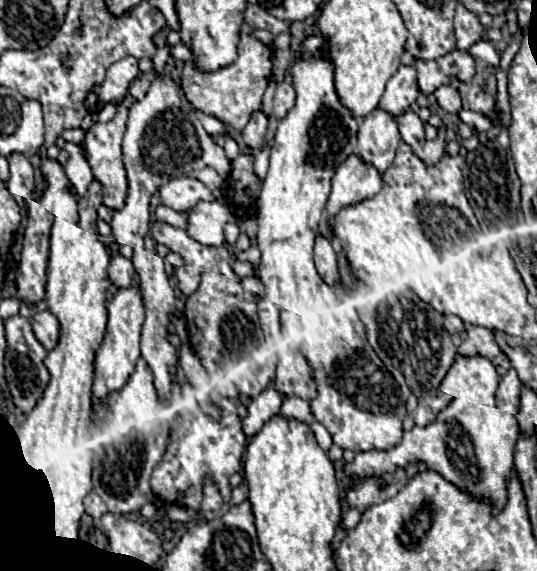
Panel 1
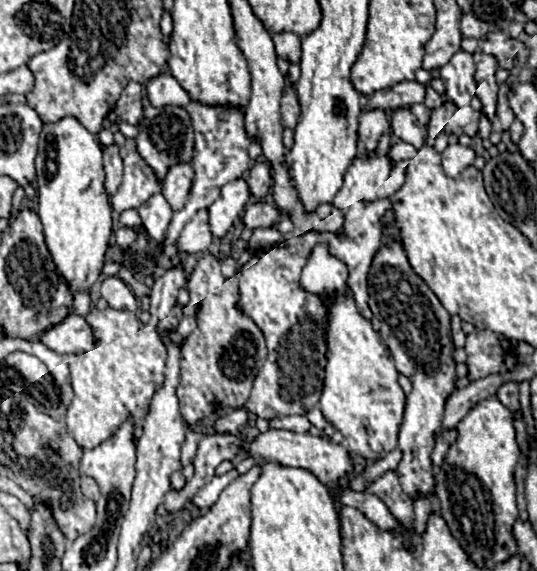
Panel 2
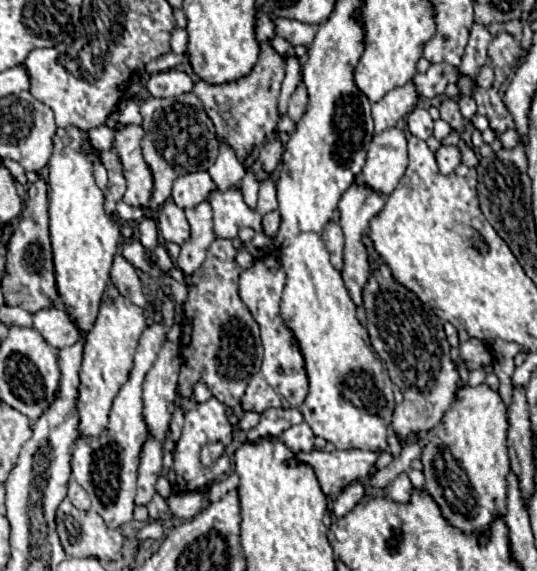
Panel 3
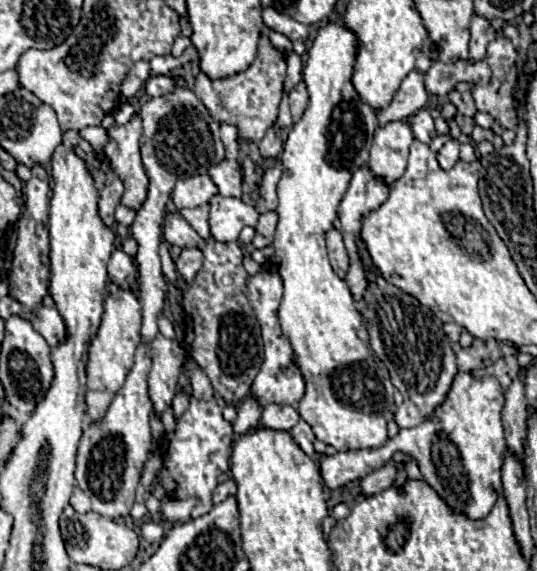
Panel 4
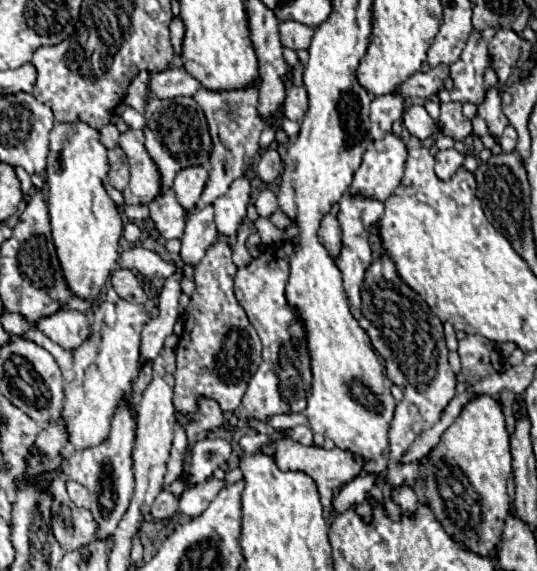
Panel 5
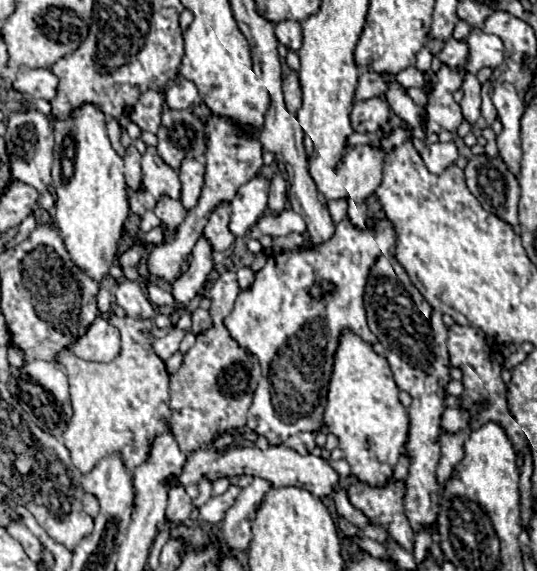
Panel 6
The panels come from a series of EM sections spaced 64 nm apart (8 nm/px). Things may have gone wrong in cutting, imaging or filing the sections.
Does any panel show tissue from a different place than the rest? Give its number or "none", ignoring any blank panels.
none

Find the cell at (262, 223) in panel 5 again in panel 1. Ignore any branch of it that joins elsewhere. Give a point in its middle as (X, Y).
(206, 222)

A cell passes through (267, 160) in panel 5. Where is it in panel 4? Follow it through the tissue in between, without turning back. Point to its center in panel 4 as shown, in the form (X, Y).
(272, 147)

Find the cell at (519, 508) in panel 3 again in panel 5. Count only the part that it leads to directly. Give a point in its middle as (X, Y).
(518, 553)

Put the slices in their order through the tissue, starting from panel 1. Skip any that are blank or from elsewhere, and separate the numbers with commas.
1, 4, 3, 5, 2, 6

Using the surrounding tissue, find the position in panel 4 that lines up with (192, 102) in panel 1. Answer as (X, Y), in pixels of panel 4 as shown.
(207, 103)

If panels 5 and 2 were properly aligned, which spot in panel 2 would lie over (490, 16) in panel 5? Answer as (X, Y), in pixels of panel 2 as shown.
(481, 22)

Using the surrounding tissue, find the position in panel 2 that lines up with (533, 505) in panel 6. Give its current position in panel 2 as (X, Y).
(534, 488)

